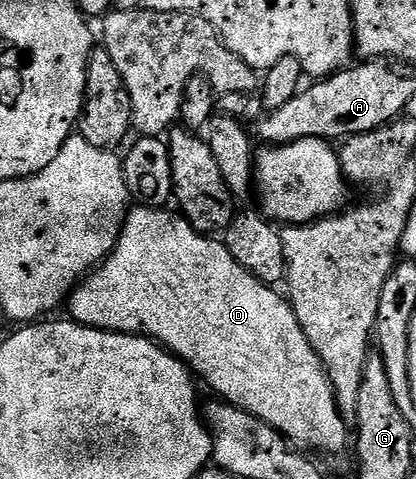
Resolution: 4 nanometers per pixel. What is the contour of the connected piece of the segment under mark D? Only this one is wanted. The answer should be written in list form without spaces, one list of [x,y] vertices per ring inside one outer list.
[[[134,207],[127,212],[126,223],[122,227],[122,234],[118,237],[114,250],[70,294],[68,298],[68,306],[70,305],[69,316],[77,321],[79,325],[89,325],[91,329],[108,329],[111,333],[145,334],[145,336],[157,341],[159,345],[169,349],[181,361],[186,362],[201,380],[203,377],[219,393],[217,396],[223,402],[234,405],[237,409],[248,411],[256,419],[260,419],[270,426],[271,429],[275,429],[277,433],[282,434],[287,441],[295,446],[301,447],[306,451],[319,449],[322,453],[340,452],[346,445],[346,425],[342,422],[344,417],[338,408],[338,398],[334,396],[334,389],[330,385],[322,360],[318,358],[316,351],[312,351],[312,347],[296,319],[294,309],[291,307],[289,300],[283,294],[281,297],[277,293],[279,291],[277,288],[267,285],[265,281],[256,279],[247,269],[240,267],[240,263],[236,263],[236,259],[221,240],[198,232],[185,217],[177,212],[174,212],[175,214],[169,213],[168,210],[169,208],[166,207]]]

